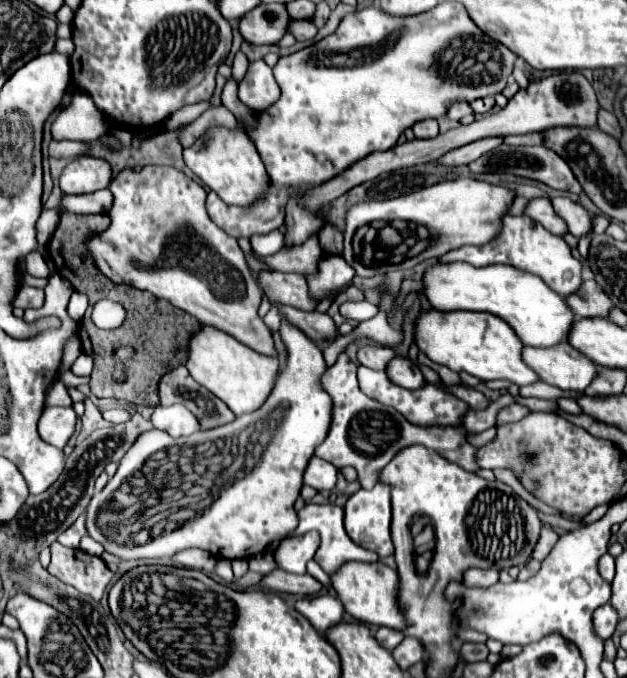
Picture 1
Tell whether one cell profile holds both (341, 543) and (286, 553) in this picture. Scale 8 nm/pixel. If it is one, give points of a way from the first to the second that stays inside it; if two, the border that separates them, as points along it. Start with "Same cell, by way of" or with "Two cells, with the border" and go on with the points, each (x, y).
Two cells, with the border (288, 537), (299, 537), (310, 531), (318, 532), (320, 544), (318, 545), (318, 550), (316, 551), (314, 560)

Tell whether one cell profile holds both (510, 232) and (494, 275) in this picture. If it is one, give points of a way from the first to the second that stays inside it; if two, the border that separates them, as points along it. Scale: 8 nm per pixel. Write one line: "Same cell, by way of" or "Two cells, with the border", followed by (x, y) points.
Two cells, with the border (441, 263), (462, 262), (477, 268), (497, 264), (511, 265), (519, 268), (519, 270), (540, 276), (545, 281), (545, 284), (549, 286)

